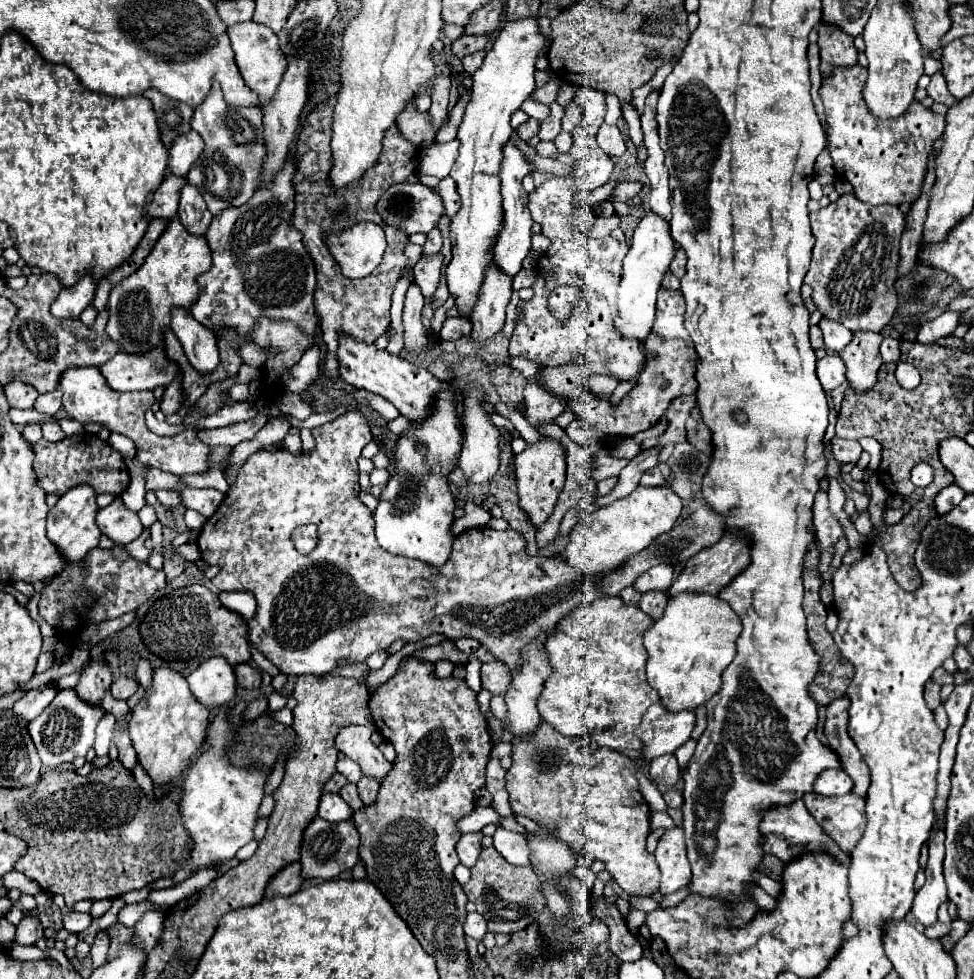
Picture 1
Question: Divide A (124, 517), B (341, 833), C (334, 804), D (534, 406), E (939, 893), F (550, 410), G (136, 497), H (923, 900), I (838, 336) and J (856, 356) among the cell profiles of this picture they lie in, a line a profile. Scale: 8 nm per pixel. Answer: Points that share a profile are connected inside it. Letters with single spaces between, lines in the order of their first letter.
A
B
C
D F
E H
G
I
J

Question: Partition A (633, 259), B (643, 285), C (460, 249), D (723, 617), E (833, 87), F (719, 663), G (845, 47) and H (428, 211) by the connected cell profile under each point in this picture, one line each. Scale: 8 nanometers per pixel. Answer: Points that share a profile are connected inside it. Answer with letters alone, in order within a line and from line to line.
A B
C
D F
E
G
H

